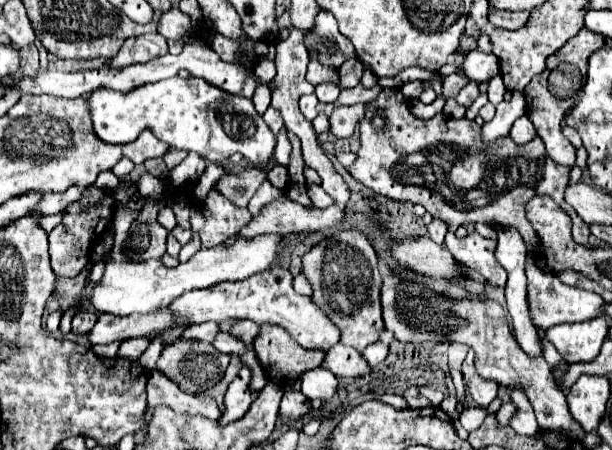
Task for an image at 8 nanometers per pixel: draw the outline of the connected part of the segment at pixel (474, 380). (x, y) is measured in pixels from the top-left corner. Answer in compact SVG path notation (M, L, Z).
M472 349L469 350L465 362L463 362L463 378L465 378L465 384L471 392L471 398L481 406L489 406L491 402L496 398L498 388L497 382L483 380L479 374L477 374L474 365L475 353Z

